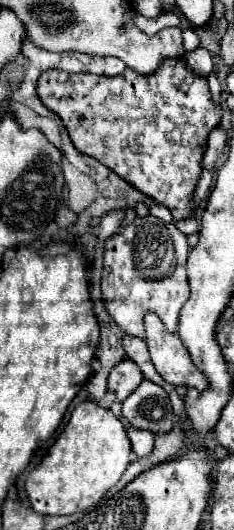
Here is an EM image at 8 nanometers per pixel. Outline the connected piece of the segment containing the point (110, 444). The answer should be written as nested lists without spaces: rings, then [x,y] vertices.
[[[93,400],[81,402],[49,448],[43,462],[27,474],[25,490],[31,508],[39,514],[75,514],[95,506],[113,488],[131,462],[131,442],[121,420]]]

